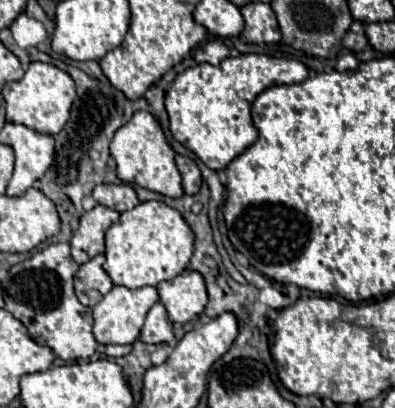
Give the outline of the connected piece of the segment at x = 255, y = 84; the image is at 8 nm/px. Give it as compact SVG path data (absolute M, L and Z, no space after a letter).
M242 54L238 58L226 58L220 62L220 66L196 64L178 74L166 94L170 132L208 168L224 170L258 138L258 130L250 114L254 98L270 86L298 84L306 80L308 74L308 66L300 60L272 58L266 54Z

